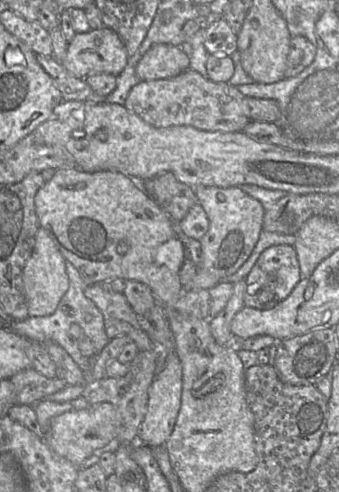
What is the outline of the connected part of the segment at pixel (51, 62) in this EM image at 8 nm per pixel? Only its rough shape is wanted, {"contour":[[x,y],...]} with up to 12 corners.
{"contour":[[36,55],[64,101],[103,103],[86,79],[73,77],[54,57]]}

